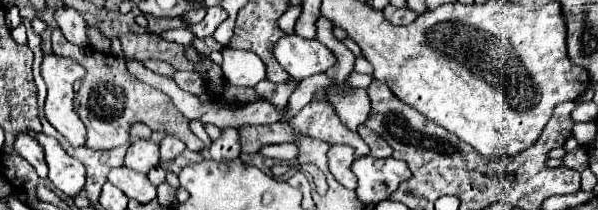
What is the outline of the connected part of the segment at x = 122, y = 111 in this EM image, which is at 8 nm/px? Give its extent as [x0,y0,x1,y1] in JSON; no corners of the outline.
[52,28,204,152]

